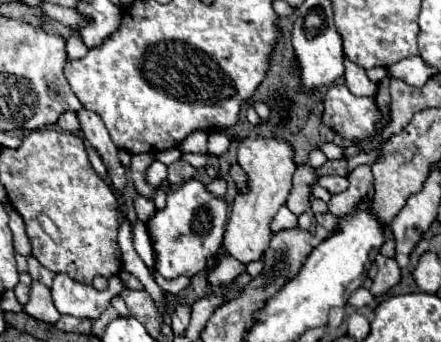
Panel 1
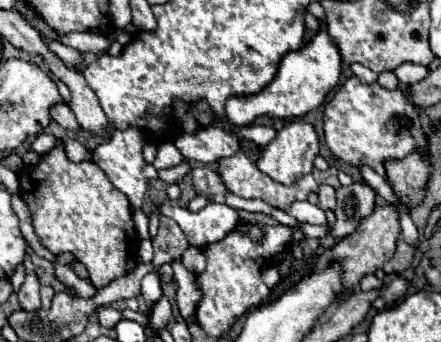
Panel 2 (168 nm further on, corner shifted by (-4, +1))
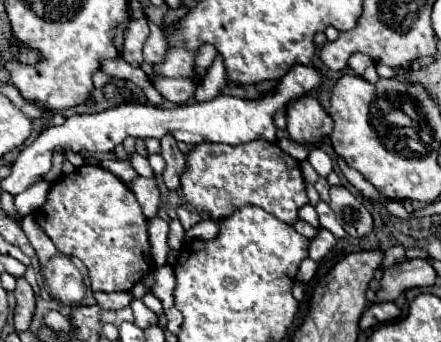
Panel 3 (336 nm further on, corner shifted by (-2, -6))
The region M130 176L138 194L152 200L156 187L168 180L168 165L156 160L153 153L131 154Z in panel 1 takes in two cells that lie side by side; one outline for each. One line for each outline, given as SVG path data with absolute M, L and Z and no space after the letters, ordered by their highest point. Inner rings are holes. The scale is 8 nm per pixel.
M136 153L131 154L130 178L135 184L135 189L141 197L153 199L156 194L156 188L152 187L146 179L148 167L156 160L156 154L153 153Z
M155 160L155 162L148 167L146 179L154 188L158 187L158 185L162 185L162 182L168 180L168 165L165 165L164 162Z

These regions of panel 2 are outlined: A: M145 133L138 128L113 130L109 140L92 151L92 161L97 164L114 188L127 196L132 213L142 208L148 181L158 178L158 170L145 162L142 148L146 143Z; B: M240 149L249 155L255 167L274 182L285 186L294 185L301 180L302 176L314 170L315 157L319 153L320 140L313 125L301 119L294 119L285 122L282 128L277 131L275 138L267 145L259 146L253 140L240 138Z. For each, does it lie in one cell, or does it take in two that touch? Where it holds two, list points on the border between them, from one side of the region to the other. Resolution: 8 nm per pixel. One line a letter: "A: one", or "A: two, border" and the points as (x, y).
A: one
B: one

